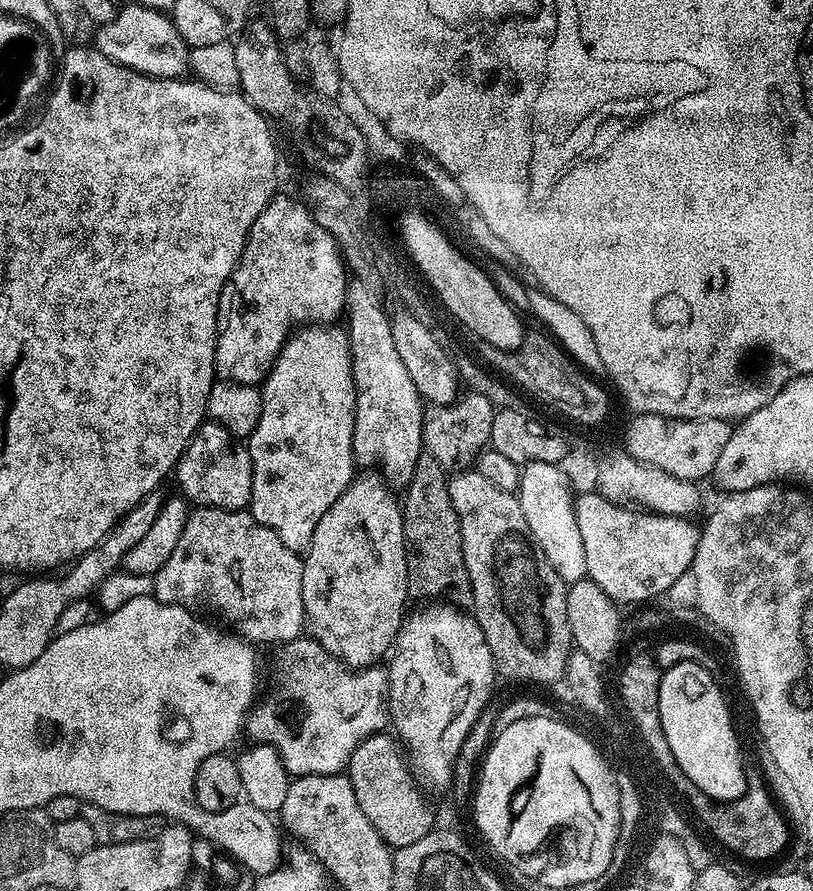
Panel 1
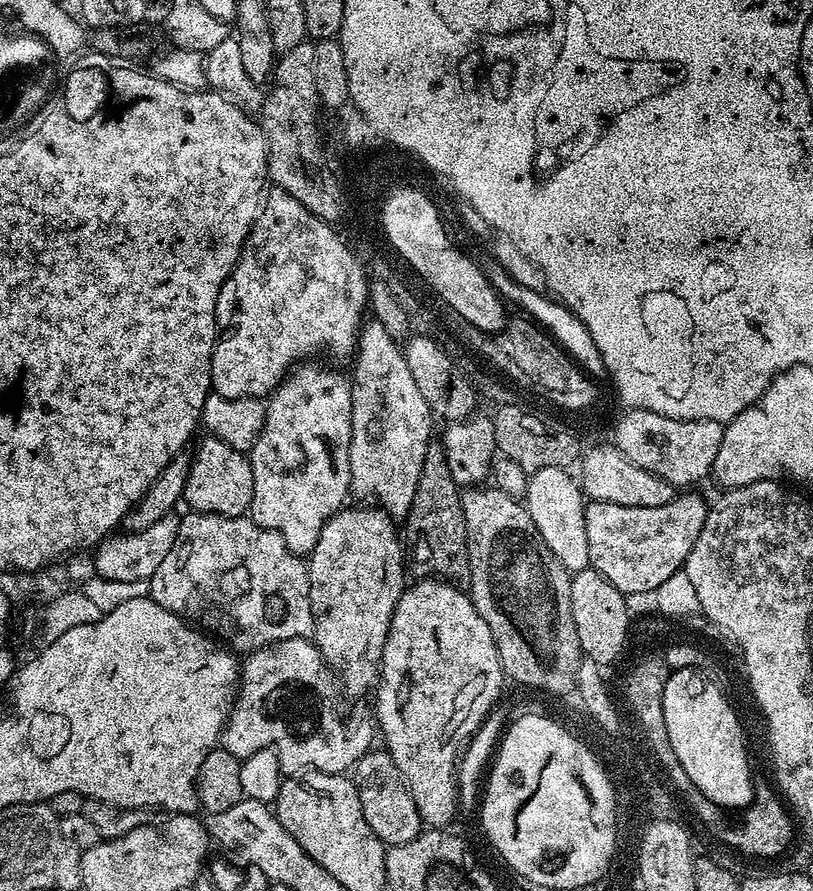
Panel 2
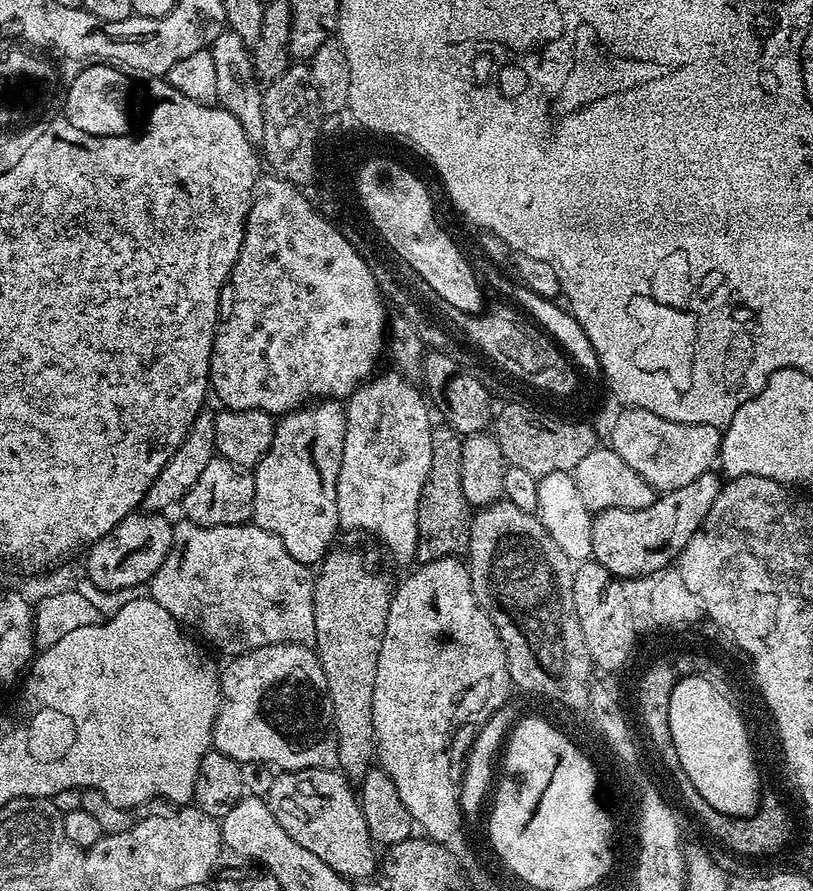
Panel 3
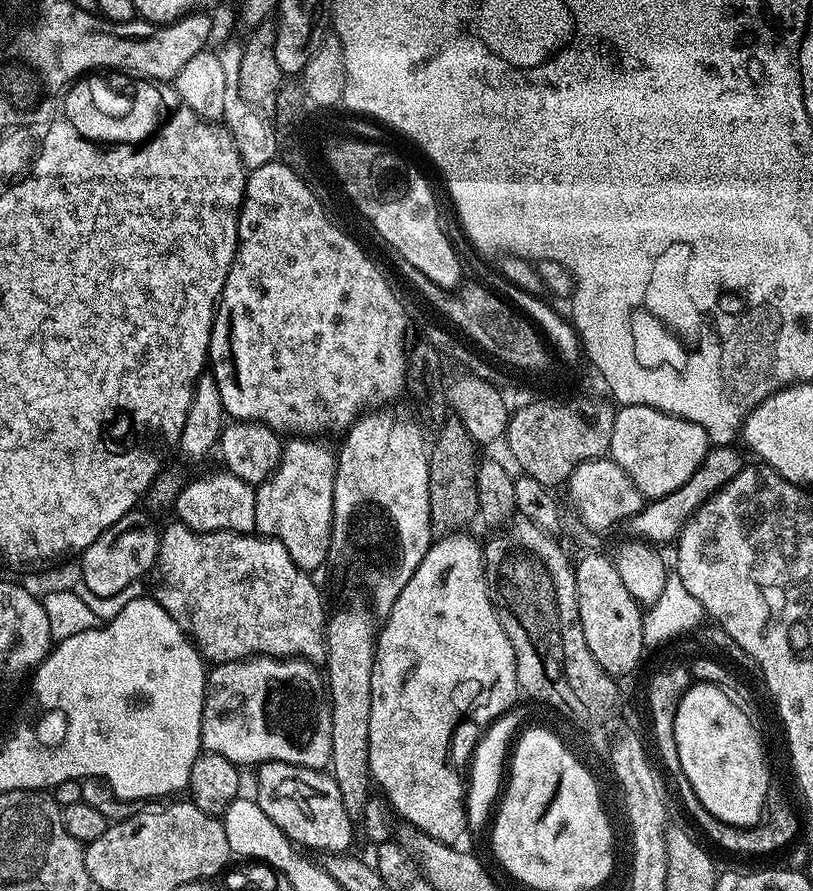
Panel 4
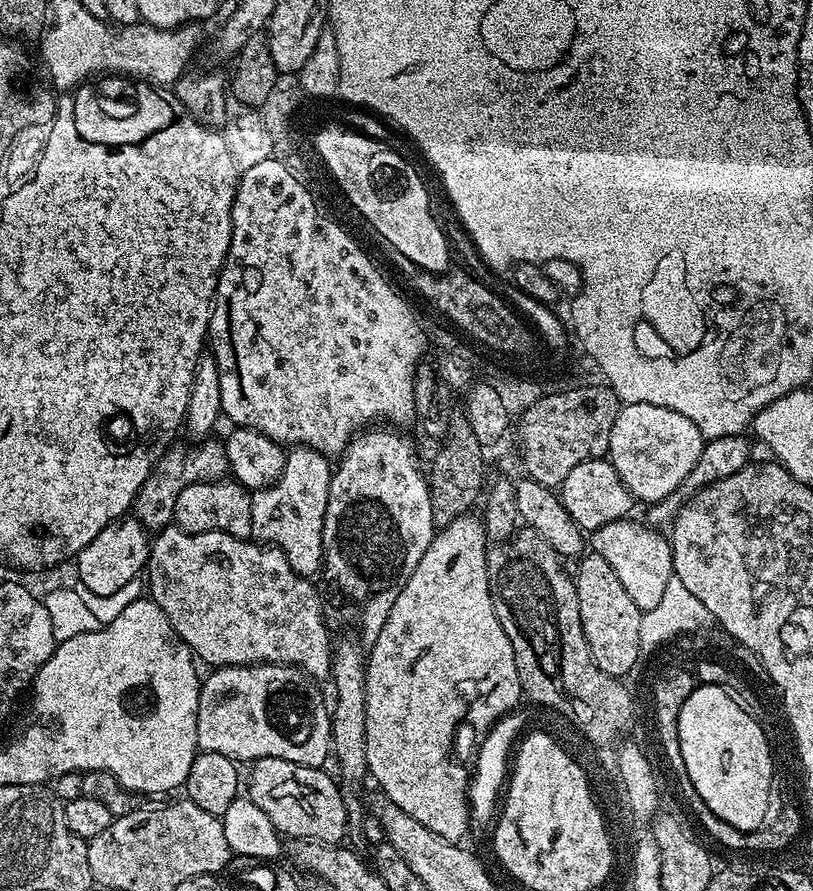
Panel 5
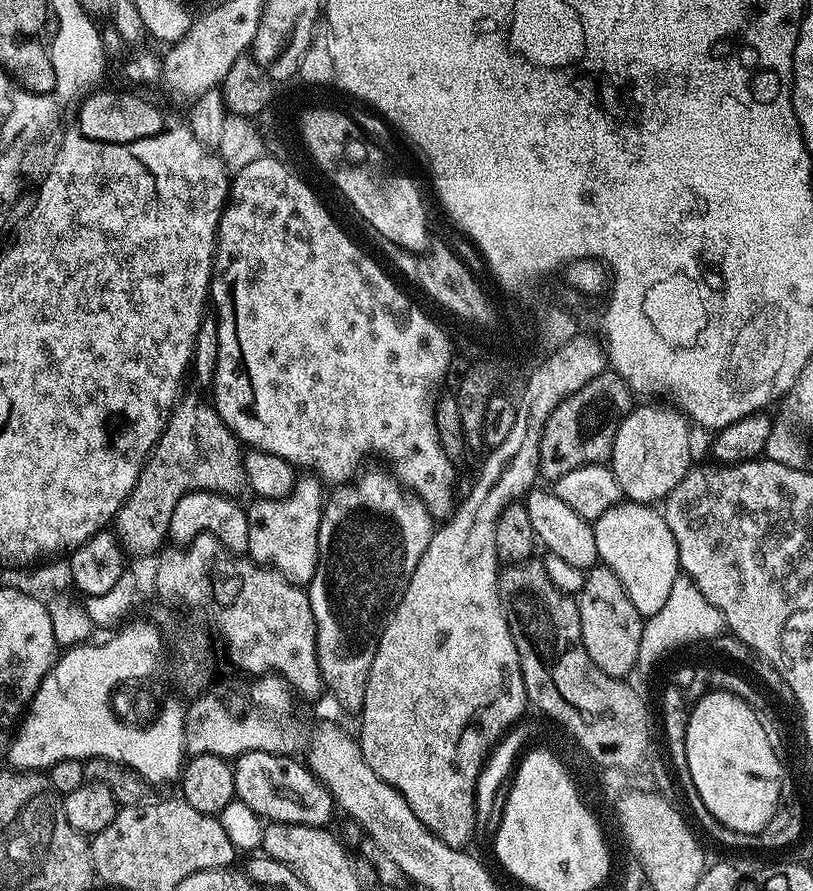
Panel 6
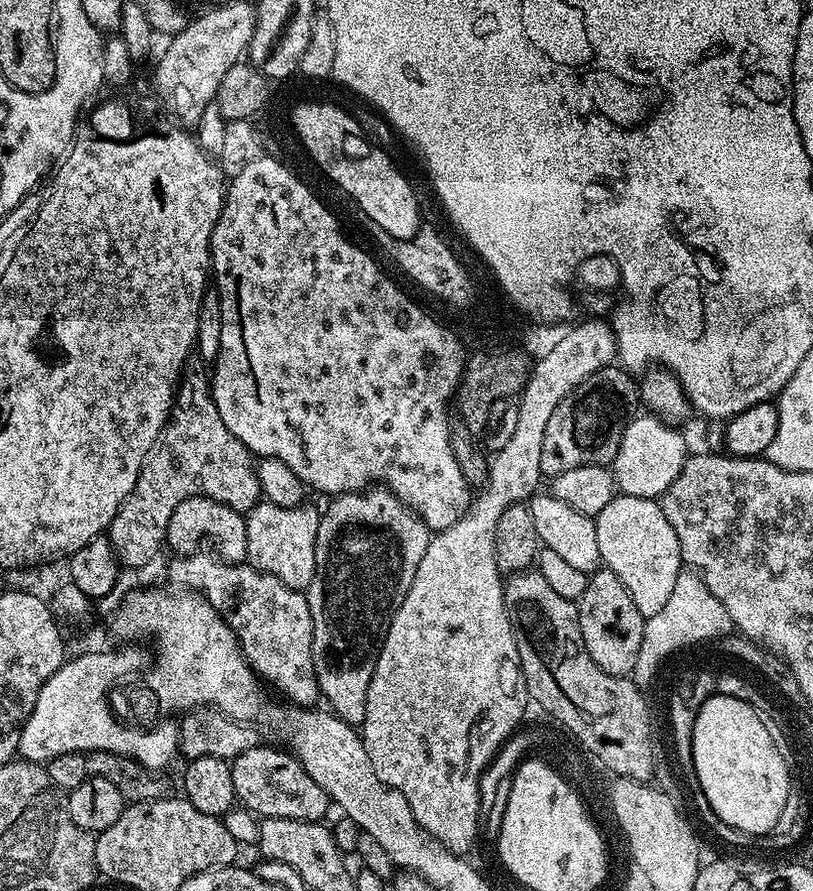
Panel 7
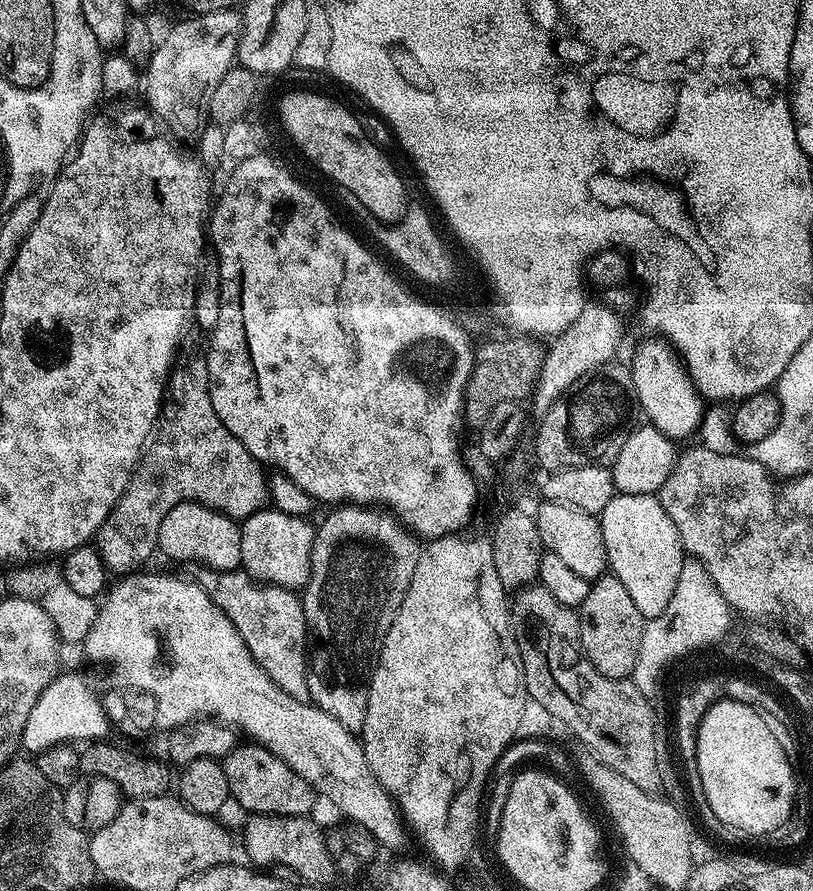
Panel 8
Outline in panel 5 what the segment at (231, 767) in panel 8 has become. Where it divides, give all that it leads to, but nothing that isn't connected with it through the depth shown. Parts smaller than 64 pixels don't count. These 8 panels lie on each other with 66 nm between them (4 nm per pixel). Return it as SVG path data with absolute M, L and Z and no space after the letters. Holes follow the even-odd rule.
M286 758L251 761L252 773L246 776L246 796L266 814L276 831L293 840L318 840L340 844L349 831L348 815L340 784L327 776L323 767L311 768ZM248 788L248 791L247 791Z

